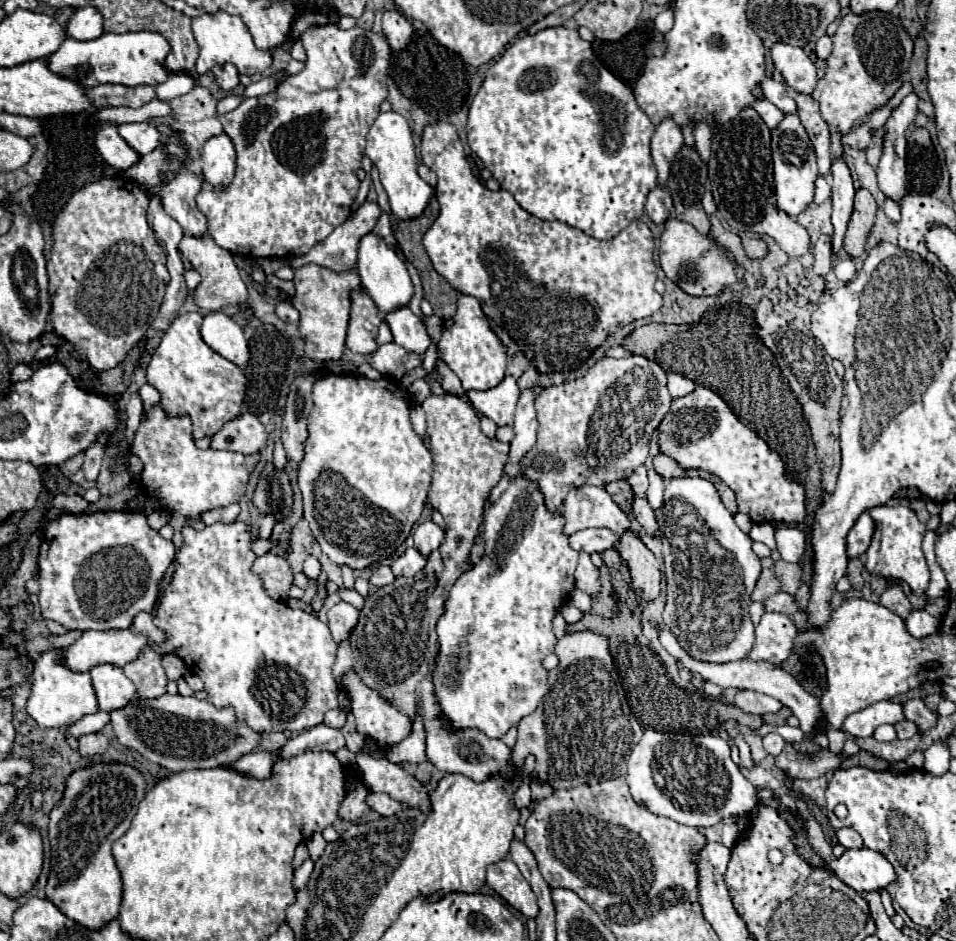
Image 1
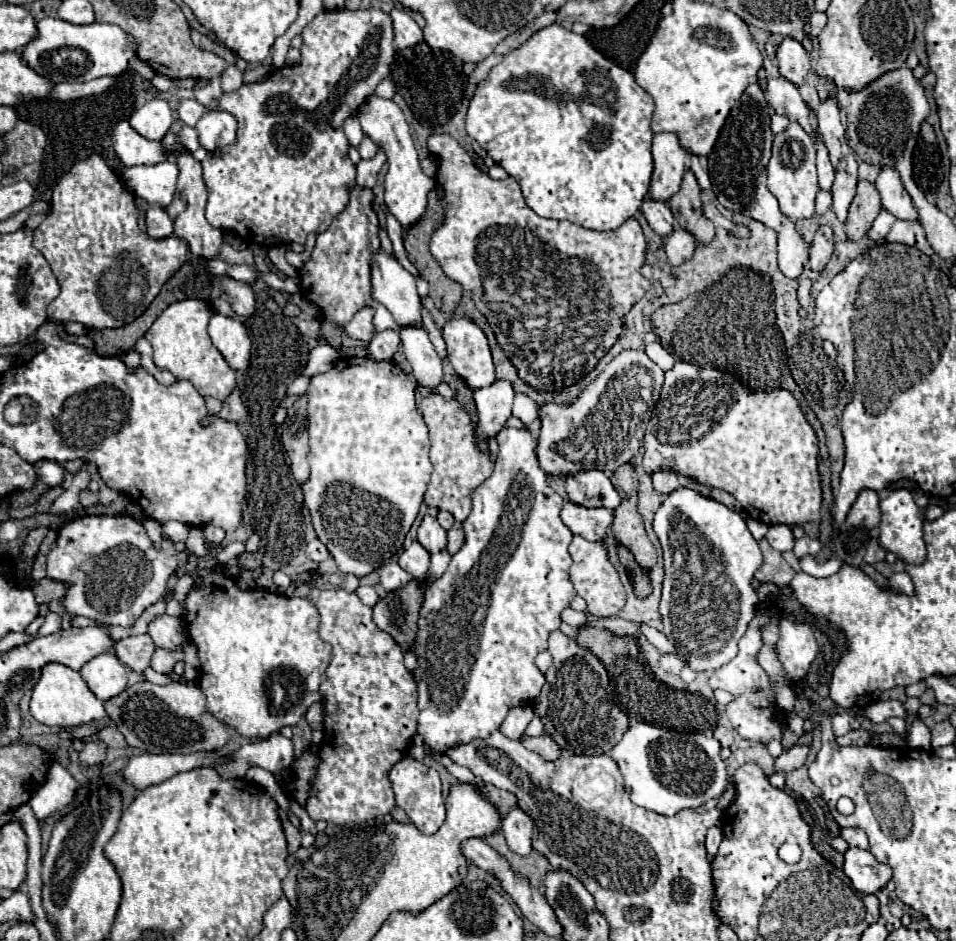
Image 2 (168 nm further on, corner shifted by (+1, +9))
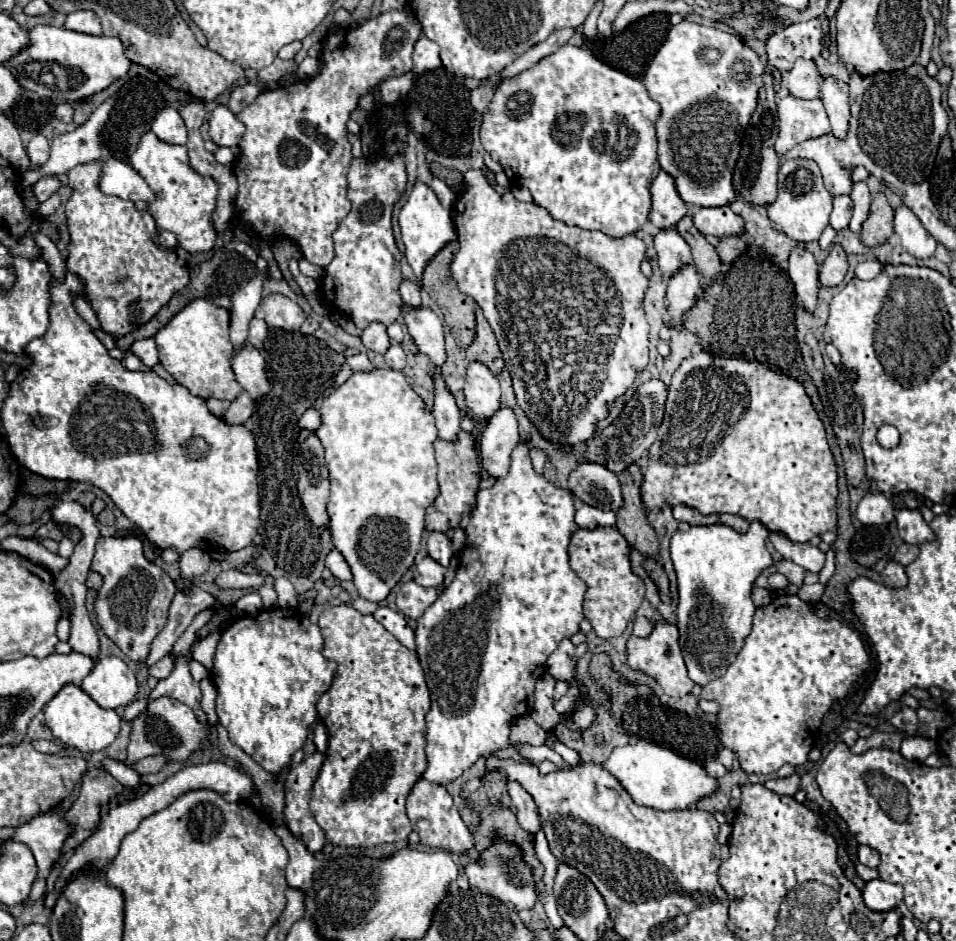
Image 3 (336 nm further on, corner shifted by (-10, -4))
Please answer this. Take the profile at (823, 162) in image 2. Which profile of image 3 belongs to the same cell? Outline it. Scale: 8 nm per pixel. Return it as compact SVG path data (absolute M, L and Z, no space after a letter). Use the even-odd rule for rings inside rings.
M834 195L834 209L830 215L830 225L840 231L848 227L848 221L852 217L852 199L850 195Z

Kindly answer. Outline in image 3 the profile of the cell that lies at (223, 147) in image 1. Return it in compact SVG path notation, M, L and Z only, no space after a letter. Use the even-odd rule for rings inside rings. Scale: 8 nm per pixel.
M218 105L212 111L210 119L210 139L218 147L236 147L244 135L244 125L236 119L236 115L224 107Z

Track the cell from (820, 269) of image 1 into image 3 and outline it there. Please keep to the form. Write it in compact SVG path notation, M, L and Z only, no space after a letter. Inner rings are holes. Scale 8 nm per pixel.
M832 245L828 257L820 265L820 283L826 287L836 287L842 283L846 271L848 271L848 261L844 249L840 245Z

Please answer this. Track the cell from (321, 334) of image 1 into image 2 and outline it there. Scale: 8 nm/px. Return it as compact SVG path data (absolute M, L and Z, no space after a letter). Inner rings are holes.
M353 186L349 190L347 208L333 218L331 226L317 236L311 260L303 264L301 292L307 300L317 304L325 320L345 326L353 314L373 304L371 296L371 258L381 250L379 220L373 210L373 190Z

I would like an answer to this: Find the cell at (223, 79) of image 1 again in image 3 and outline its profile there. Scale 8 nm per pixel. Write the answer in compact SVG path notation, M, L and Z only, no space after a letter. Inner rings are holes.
M244 83L244 85L236 85L230 93L230 101L228 101L228 109L232 113L240 113L244 107L248 107L250 103L256 101L256 97L260 95L260 89L254 83Z

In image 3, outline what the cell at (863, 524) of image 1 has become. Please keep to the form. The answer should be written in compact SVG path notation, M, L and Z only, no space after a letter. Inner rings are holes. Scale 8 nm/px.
M868 493L856 509L856 519L862 525L888 525L894 519L894 507L882 493Z

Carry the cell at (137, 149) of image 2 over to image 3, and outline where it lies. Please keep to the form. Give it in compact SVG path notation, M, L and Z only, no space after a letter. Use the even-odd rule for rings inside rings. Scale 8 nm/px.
M148 131L146 135L142 135L136 151L130 155L130 163L146 179L152 191L160 195L160 199L150 205L150 213L158 229L166 229L178 235L178 245L192 255L210 251L216 241L216 231L210 225L210 217L216 205L218 187L212 179L200 179L200 175L196 175L188 167L186 147L160 143L160 139L156 139L156 135Z

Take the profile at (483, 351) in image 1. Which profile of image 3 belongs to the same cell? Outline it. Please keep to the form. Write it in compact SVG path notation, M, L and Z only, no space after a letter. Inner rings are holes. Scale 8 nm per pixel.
M468 363L464 397L470 417L488 419L494 411L500 409L500 383L484 363Z

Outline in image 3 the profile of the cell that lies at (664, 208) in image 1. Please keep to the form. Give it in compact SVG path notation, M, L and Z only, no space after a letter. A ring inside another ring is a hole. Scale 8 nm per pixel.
M676 227L660 229L654 235L654 247L658 253L658 265L660 265L664 279L672 277L686 263L692 263L690 247L682 239L682 235L676 231Z

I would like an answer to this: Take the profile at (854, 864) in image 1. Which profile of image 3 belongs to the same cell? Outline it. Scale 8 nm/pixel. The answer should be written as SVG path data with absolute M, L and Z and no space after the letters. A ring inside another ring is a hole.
M872 879L872 881L866 881L862 897L868 909L890 911L902 901L902 885L888 883L882 879Z

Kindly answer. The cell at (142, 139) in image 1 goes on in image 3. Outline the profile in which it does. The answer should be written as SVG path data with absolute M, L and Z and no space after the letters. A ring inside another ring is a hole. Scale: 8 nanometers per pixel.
M166 107L152 123L152 133L170 145L186 143L186 125L174 107Z

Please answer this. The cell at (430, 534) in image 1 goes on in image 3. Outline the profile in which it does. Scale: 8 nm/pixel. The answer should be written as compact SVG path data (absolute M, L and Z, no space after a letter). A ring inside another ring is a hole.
M430 533L426 549L434 561L438 561L442 567L448 567L452 559L452 541L446 537L446 533Z

